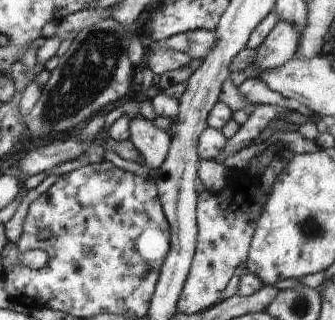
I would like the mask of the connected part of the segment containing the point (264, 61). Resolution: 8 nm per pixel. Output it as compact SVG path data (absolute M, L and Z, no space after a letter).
M279 20L269 36L256 48L256 61L252 67L262 71L285 64L295 56L299 41L298 28Z

